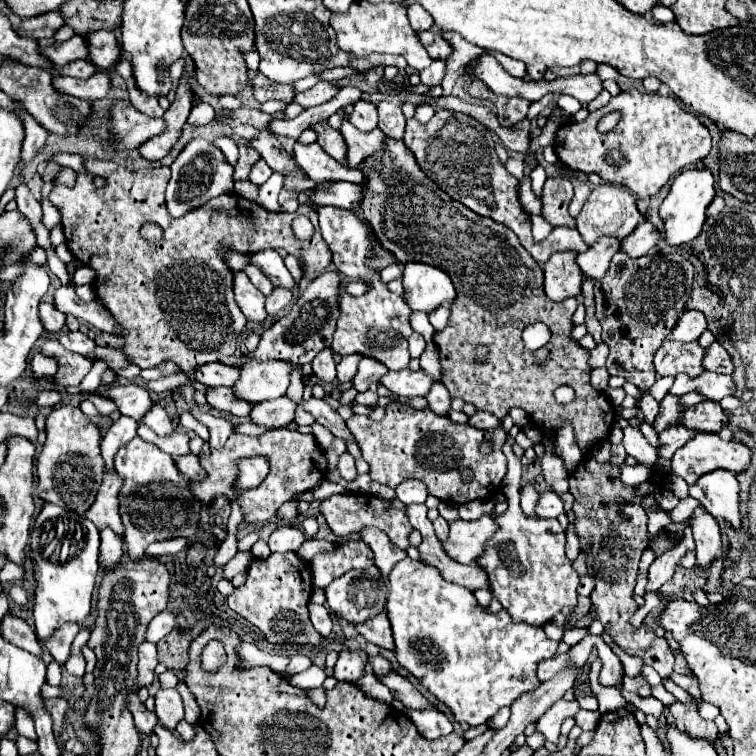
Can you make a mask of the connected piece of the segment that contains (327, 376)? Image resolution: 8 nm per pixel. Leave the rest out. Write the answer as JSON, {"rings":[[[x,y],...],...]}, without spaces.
{"rings":[[[322,349],[314,361],[312,361],[312,369],[314,369],[314,375],[318,379],[322,379],[324,383],[330,383],[334,377],[336,377],[336,361],[334,361],[334,353],[332,349]]]}

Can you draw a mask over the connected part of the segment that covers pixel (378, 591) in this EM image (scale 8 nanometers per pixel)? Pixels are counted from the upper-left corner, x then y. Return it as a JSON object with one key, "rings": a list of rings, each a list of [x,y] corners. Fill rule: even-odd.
{"rings":[[[368,567],[364,571],[354,569],[334,579],[326,589],[328,607],[344,621],[358,625],[384,613],[388,599],[388,587],[384,585],[378,567]]]}

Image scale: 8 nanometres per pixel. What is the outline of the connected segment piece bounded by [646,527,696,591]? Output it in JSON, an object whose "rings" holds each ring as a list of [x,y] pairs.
{"rings":[[[686,527],[684,531],[684,537],[680,543],[676,543],[670,551],[666,551],[664,555],[656,557],[654,563],[650,565],[650,571],[648,571],[648,587],[646,591],[656,591],[660,589],[666,581],[672,579],[676,567],[680,565],[680,559],[688,553],[688,551],[694,551],[694,541],[692,541],[692,529]]]}

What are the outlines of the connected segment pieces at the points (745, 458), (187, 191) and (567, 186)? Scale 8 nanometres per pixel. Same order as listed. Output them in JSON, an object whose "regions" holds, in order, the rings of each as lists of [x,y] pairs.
{"regions":[[[[698,433],[694,439],[690,439],[682,449],[678,449],[672,457],[672,471],[680,477],[684,477],[684,481],[688,485],[694,485],[698,481],[698,477],[702,477],[704,473],[716,471],[716,469],[728,469],[732,473],[742,473],[750,467],[752,461],[752,451],[740,443],[740,441],[724,441],[720,439],[720,435],[714,433]]],[[[192,139],[180,151],[180,155],[174,159],[170,167],[172,167],[172,177],[166,189],[166,207],[172,217],[182,217],[188,211],[196,209],[198,205],[204,205],[212,197],[234,191],[234,179],[232,179],[234,167],[226,161],[224,153],[206,139]]],[[[550,177],[544,183],[542,191],[542,211],[548,223],[576,227],[576,219],[568,213],[568,205],[574,197],[574,189],[570,179],[566,177]]]]}

